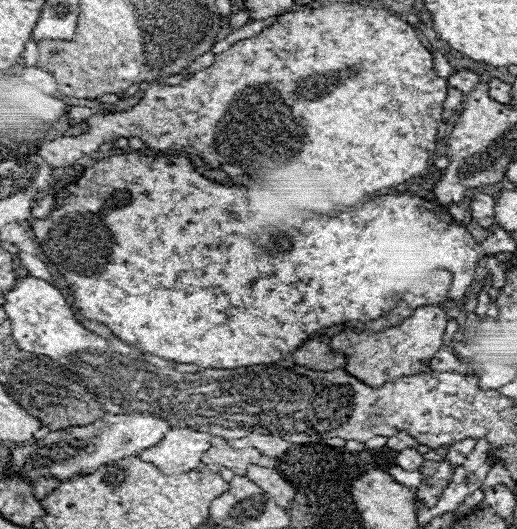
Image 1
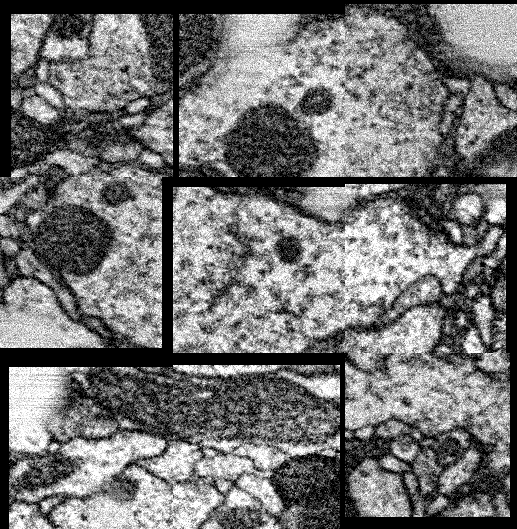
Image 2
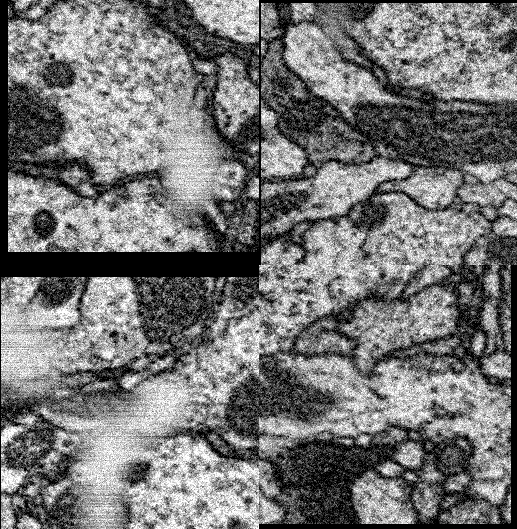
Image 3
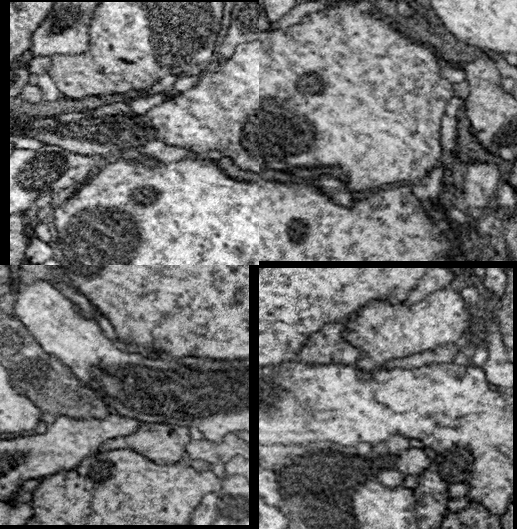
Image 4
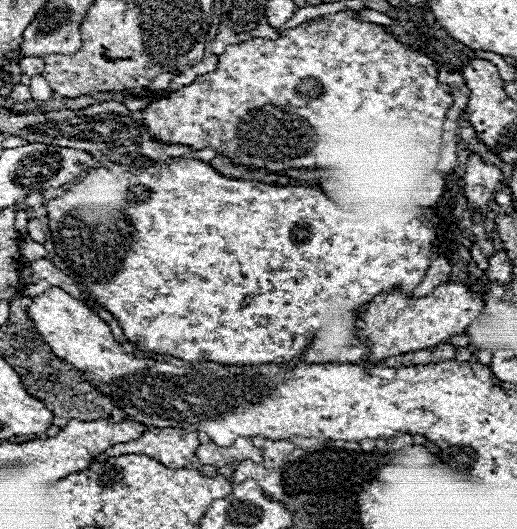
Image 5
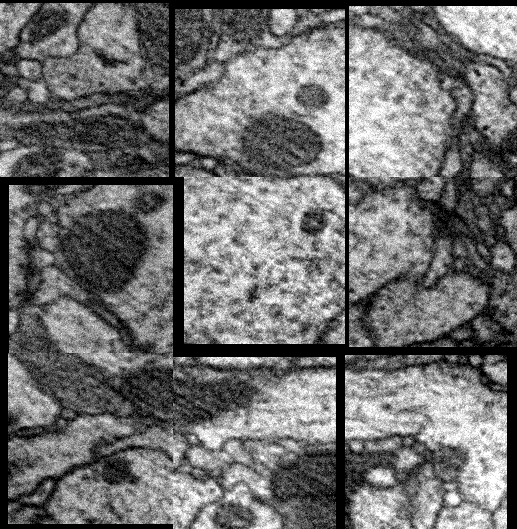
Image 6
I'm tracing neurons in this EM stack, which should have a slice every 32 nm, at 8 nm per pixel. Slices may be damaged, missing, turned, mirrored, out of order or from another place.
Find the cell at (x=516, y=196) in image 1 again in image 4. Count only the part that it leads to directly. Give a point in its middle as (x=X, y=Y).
(x=505, y=196)

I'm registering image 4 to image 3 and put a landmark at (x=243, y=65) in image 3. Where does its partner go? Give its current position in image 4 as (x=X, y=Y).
(x=494, y=74)

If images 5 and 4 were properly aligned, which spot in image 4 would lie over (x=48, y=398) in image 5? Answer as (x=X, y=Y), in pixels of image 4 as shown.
(x=38, y=393)

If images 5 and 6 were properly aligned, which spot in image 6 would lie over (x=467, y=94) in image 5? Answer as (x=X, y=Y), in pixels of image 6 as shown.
(x=471, y=100)

